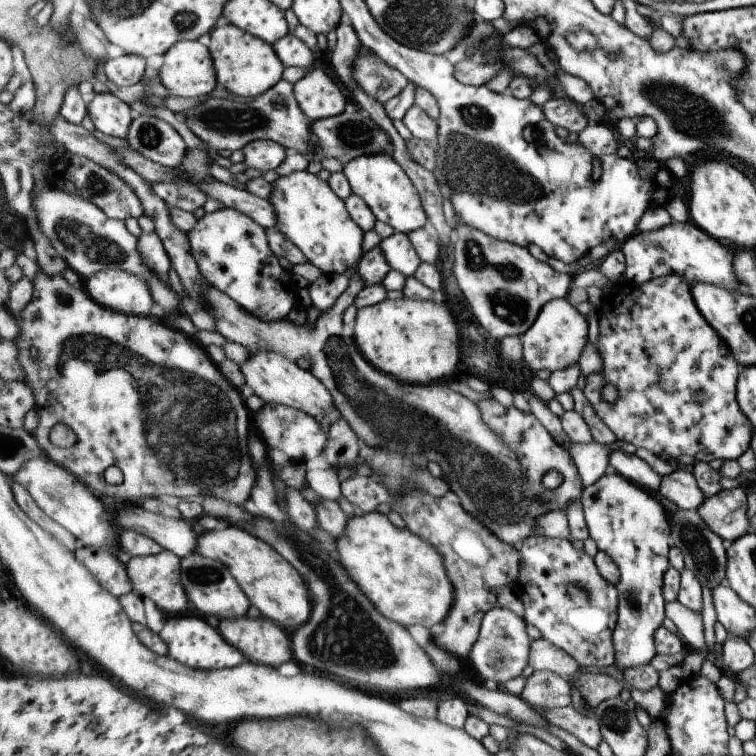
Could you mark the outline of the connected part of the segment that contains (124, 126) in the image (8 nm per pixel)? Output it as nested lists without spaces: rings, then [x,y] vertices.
[[[99,93],[88,104],[88,116],[95,128],[107,136],[128,139],[133,108],[111,93]]]

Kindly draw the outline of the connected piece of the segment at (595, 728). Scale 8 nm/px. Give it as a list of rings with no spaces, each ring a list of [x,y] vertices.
[[[572,705],[565,708],[555,708],[555,710],[546,710],[542,713],[543,718],[547,718],[552,725],[573,734],[587,746],[595,748],[595,750],[601,746],[604,736],[596,718],[589,718],[587,715],[580,714]]]

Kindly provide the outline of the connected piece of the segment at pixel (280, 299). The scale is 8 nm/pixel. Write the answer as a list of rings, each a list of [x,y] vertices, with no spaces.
[[[225,207],[214,212],[205,213],[199,219],[197,228],[193,228],[189,234],[189,242],[193,250],[193,256],[199,264],[201,274],[205,276],[209,285],[215,286],[225,292],[232,300],[235,300],[243,309],[247,309],[255,317],[266,322],[280,322],[286,320],[291,310],[298,306],[293,274],[283,269],[279,264],[279,258],[273,253],[268,242],[269,233],[263,229],[251,217],[238,212],[235,208]]]

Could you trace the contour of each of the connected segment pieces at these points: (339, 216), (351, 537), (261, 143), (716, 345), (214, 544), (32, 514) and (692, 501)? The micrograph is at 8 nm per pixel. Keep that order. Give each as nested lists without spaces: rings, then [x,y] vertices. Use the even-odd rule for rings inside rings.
[[[311,172],[279,176],[271,198],[278,213],[278,226],[314,266],[333,277],[350,272],[363,259],[365,232],[349,213],[345,200],[330,188],[327,181]]]
[[[356,511],[349,518],[345,535],[335,539],[337,553],[335,554],[342,566],[353,580],[360,584],[361,590],[373,606],[389,620],[395,620],[405,627],[409,624],[421,624],[433,631],[436,626],[445,622],[455,602],[456,588],[448,576],[446,561],[443,555],[431,541],[413,533],[409,528],[397,528],[389,518],[381,512],[363,514]]]
[[[257,140],[243,149],[245,166],[267,172],[276,170],[288,158],[288,150],[271,140]]]
[[[672,273],[671,275],[653,278],[647,283],[637,283],[627,281],[625,279],[618,280],[607,294],[604,294],[602,304],[598,307],[598,324],[599,324],[599,339],[597,350],[603,362],[602,369],[586,378],[583,392],[588,402],[593,406],[595,414],[597,414],[607,427],[617,436],[619,441],[630,443],[636,448],[644,448],[655,455],[663,454],[669,457],[692,456],[697,461],[705,463],[713,462],[713,460],[737,460],[747,448],[751,447],[752,423],[741,412],[740,405],[737,404],[737,379],[739,378],[739,364],[737,357],[729,348],[728,342],[724,340],[720,332],[709,324],[704,313],[697,307],[696,301],[691,294],[691,284],[680,275]],[[607,384],[614,385],[618,395],[615,402],[607,402],[603,398],[603,388]]]
[[[237,525],[224,530],[205,531],[200,535],[197,553],[225,564],[244,589],[261,616],[281,624],[283,628],[299,628],[311,618],[309,588],[303,576],[271,545]]]
[[[13,480],[12,487],[17,504],[29,515],[29,518],[34,520],[39,526],[42,526],[49,534],[53,534],[59,542],[66,544],[69,550],[75,553],[77,550],[74,547],[74,542],[77,540],[76,536],[69,532],[61,523],[53,520],[44,510],[41,510],[33,495],[29,494],[29,490],[25,486]]]
[[[678,469],[664,476],[660,493],[678,508],[698,510],[706,500],[693,472]]]

